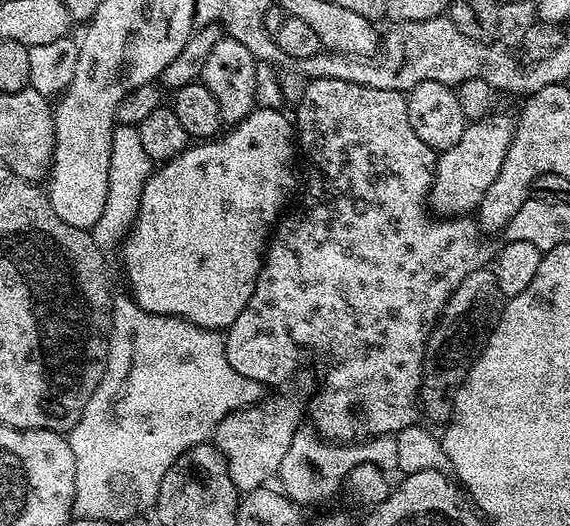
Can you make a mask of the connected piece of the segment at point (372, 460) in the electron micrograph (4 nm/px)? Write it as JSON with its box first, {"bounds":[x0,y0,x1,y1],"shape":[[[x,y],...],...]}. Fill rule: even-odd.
{"bounds":[278,424,398,506],"shape":[[[309,424],[300,425],[294,432],[291,446],[279,465],[278,479],[284,495],[301,506],[324,494],[325,490],[335,491],[348,479],[349,474],[357,466],[365,463],[378,466],[384,472],[393,472],[398,466],[398,447],[396,435],[380,434],[360,442],[338,444],[327,442],[321,452],[322,437],[315,433]]]}

